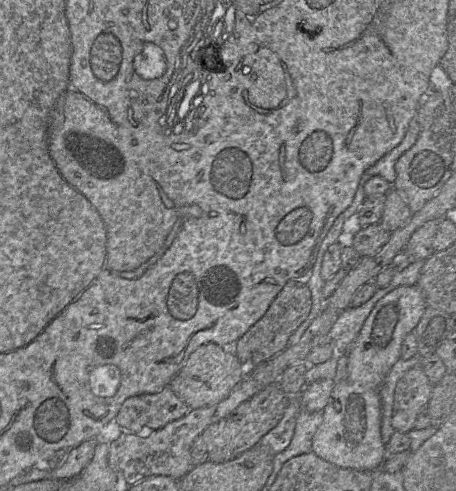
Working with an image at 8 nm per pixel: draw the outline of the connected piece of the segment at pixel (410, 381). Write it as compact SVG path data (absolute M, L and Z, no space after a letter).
M420 366L413 367L399 379L391 420L395 431L409 433L414 429L419 413L426 409L433 387Z

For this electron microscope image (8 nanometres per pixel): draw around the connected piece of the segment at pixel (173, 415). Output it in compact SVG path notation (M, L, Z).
M167 386L157 393L127 398L115 417L124 432L144 434L184 416L190 408Z

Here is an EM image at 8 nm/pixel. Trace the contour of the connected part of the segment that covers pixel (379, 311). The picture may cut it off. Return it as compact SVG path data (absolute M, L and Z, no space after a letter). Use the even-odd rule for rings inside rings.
M417 285L400 286L381 298L348 352L345 378L334 385L323 410L323 420L312 442L312 452L341 468L374 471L386 459L381 437L380 389L391 368L400 359L405 337L412 333L427 308Z

